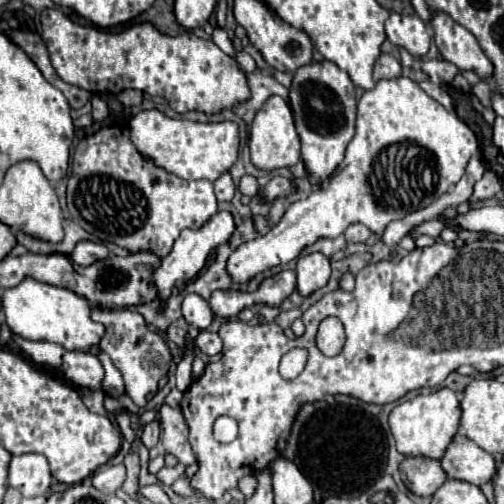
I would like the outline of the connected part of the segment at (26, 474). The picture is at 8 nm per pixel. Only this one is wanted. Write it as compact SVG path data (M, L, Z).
M40 453L14 455L8 467L8 483L24 497L46 495L52 483L46 457L42 457Z

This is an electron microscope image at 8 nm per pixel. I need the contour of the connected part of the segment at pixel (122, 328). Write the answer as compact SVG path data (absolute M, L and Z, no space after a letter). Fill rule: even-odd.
M92 309L92 319L106 327L106 333L100 341L100 349L110 355L116 369L122 373L126 393L132 397L132 401L138 407L144 407L146 405L146 395L156 391L160 377L164 377L168 373L172 355L170 355L170 349L168 349L166 341L156 331L148 329L144 317L138 311L130 311L130 309L120 309L120 311Z

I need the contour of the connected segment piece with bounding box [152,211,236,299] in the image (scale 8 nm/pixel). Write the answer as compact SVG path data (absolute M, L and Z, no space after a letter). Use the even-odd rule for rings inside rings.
M218 211L218 213L214 213L200 229L184 229L180 233L180 237L176 239L170 255L166 255L162 259L162 263L160 263L160 267L154 271L152 281L154 281L156 289L158 289L158 297L166 299L172 293L174 287L192 281L200 273L200 269L204 267L208 255L214 249L218 249L220 245L228 243L228 239L234 235L234 231L236 231L236 223L234 223L234 215L230 211Z

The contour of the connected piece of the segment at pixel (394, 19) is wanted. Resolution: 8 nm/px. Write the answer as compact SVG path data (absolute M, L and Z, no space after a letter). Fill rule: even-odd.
M390 13L386 21L386 35L392 45L406 49L416 59L428 53L430 35L426 31L426 23L418 15Z

